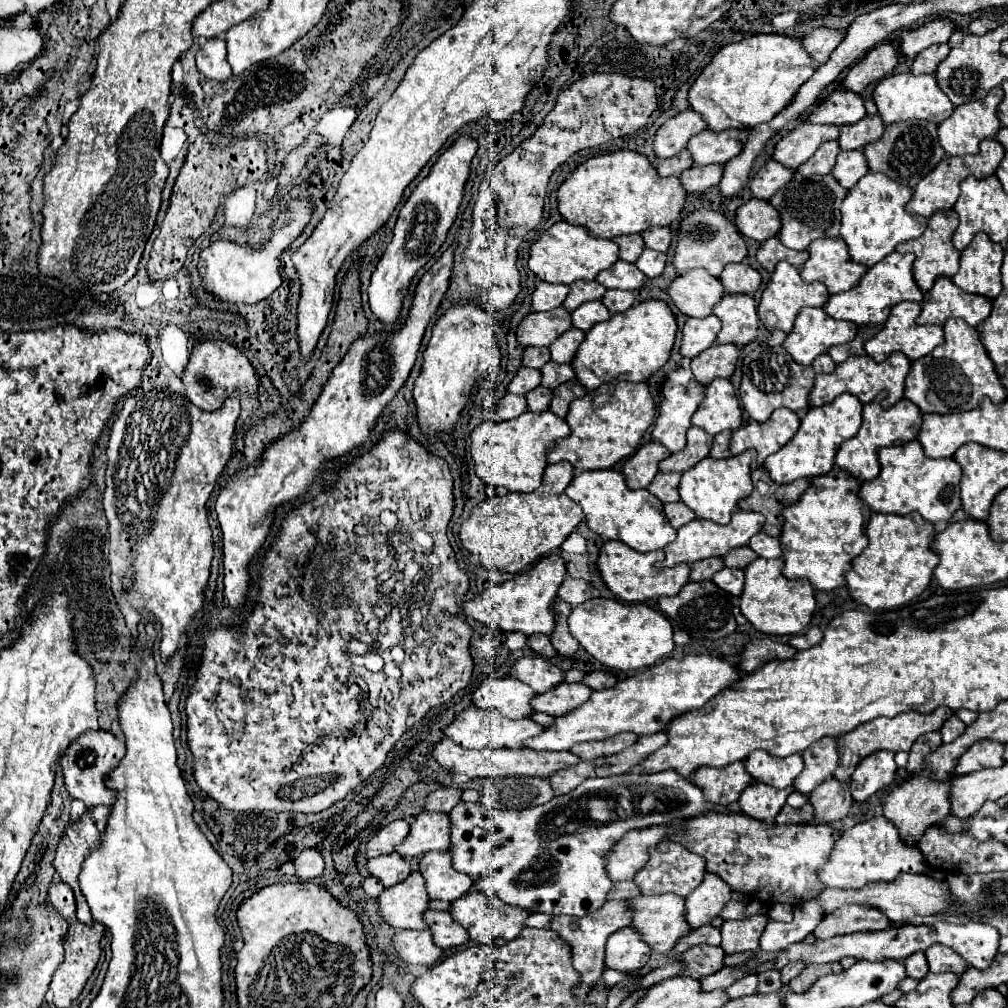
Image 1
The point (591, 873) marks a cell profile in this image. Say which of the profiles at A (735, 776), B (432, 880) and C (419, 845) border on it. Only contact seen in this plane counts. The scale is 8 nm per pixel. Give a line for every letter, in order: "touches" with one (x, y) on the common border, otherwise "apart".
A: touches (701, 788)
B: touches (460, 871)
C: touches (449, 832)

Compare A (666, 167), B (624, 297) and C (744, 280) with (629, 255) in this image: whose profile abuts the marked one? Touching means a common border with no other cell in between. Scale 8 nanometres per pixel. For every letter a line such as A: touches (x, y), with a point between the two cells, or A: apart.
A: apart
B: apart
C: apart

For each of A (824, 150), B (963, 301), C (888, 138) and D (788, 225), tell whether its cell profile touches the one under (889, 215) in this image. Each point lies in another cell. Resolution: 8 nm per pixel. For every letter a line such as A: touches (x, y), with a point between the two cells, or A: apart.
A: apart
B: apart
C: touches (891, 179)
D: touches (840, 213)

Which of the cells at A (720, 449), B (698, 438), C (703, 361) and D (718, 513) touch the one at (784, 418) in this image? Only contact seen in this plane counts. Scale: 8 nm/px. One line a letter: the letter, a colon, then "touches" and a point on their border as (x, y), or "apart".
A: touches (729, 443)
B: apart
C: apart
D: touches (746, 450)

